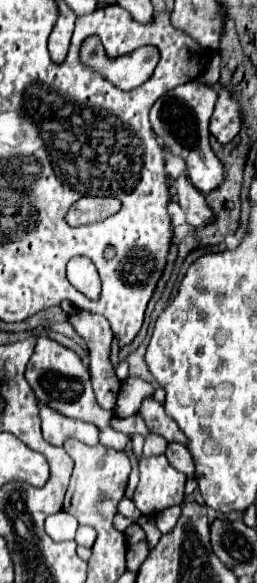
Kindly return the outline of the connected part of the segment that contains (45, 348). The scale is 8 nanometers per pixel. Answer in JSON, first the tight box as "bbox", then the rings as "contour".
{"bbox":[26,337,128,451],"contour":[[[38,337],[34,355],[32,355],[32,359],[28,363],[28,369],[26,369],[26,379],[28,379],[30,387],[34,389],[40,403],[52,407],[54,411],[58,411],[66,417],[82,419],[82,421],[88,421],[88,423],[96,425],[98,431],[100,431],[100,443],[102,445],[112,447],[112,449],[120,449],[120,451],[124,449],[124,445],[128,443],[128,437],[110,427],[112,411],[104,411],[96,403],[88,367],[84,367],[84,363],[80,361],[80,357],[74,351],[58,345],[56,341],[52,341],[48,337]]]}

